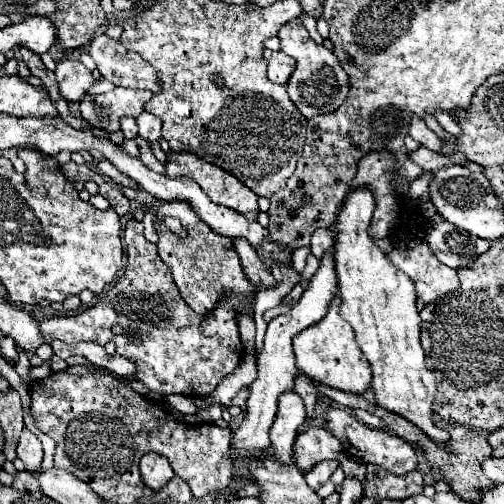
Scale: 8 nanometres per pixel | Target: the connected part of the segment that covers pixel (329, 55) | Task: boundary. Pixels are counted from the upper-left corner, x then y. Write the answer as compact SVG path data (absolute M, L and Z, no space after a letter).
M299 18L283 24L283 28L279 30L279 40L281 40L281 50L297 60L297 66L287 82L289 98L293 100L297 110L305 118L335 112L347 100L347 94L351 88L349 76L341 68L341 62L337 60L337 56L333 52L329 52L325 46L315 44L313 38L309 36L309 32L305 30L305 26L299 22Z

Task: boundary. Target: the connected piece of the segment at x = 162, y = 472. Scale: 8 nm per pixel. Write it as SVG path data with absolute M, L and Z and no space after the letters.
M147 452L139 462L139 470L145 486L153 488L155 492L161 490L173 476L173 468L169 460L157 452Z

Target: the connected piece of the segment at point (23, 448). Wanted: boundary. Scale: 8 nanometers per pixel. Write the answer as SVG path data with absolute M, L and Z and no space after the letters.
M27 428L21 432L19 444L17 444L17 456L23 460L27 472L35 472L41 466L41 460L43 460L41 440Z

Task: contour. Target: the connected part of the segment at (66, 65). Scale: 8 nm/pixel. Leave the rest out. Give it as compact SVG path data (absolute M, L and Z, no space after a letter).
M65 58L57 64L55 76L57 76L57 82L59 82L61 94L69 102L81 100L95 80L87 66L83 66L79 60L69 60L69 58Z

